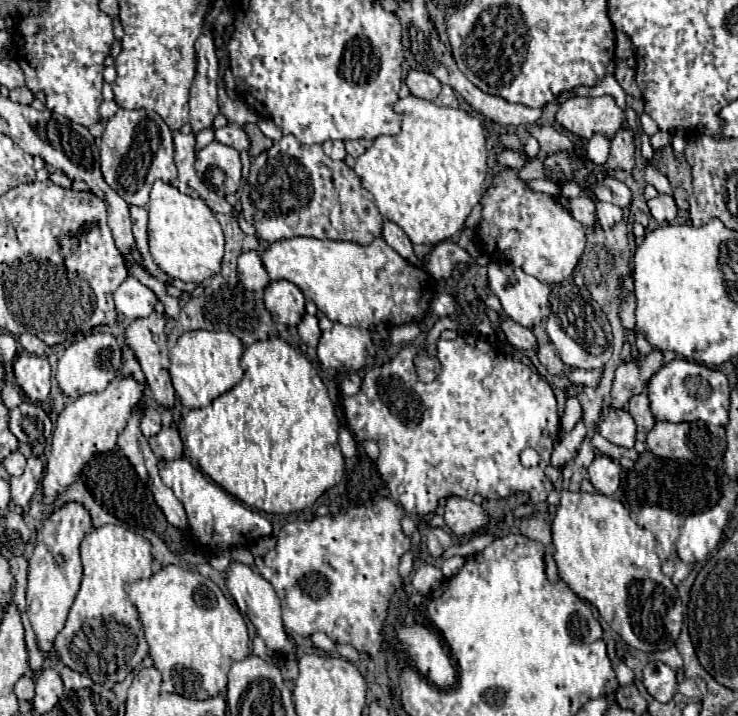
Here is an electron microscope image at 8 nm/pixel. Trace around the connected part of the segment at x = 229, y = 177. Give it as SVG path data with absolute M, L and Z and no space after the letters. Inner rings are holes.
M211 142L195 158L197 176L219 196L235 194L241 182L239 152L231 146Z

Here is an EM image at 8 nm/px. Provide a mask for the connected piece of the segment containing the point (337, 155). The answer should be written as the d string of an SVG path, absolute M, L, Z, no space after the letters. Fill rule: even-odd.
M329 140L329 142L325 142L325 144L323 144L323 150L325 150L325 154L327 154L329 158L333 158L333 160L343 160L343 158L347 156L345 146L343 146L341 140Z

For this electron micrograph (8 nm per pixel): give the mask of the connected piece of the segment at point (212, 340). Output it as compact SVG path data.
M195 330L179 336L177 344L169 352L171 360L171 380L175 394L187 408L205 408L217 396L231 390L241 378L243 370L239 366L243 354L243 344L231 332L207 332Z

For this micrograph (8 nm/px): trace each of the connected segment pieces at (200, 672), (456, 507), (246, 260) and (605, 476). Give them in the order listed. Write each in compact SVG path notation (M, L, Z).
M175 564L163 566L147 580L137 580L127 586L127 594L139 612L139 622L149 644L149 656L163 676L163 692L175 692L185 698L205 700L227 692L227 674L233 662L249 654L249 636L239 608L221 592L221 588L195 570Z
M459 496L447 498L443 518L445 518L445 524L457 536L473 534L475 530L485 526L489 520L485 510L479 504L475 504L473 500L467 500L467 498L459 498Z
M257 252L241 254L237 272L239 272L239 280L241 280L243 288L247 288L247 290L261 292L269 284L269 274L267 274L267 270L265 270Z
M599 454L587 468L589 480L595 486L597 492L611 496L619 488L619 478L621 478L621 466L615 464L609 456Z

